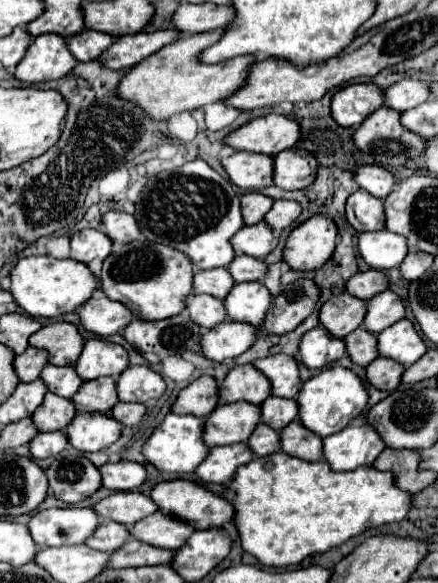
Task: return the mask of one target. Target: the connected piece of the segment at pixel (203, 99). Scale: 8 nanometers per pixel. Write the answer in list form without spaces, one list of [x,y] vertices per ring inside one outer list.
[[[223,29],[199,35],[181,35],[175,43],[165,45],[159,53],[153,53],[141,63],[133,65],[121,79],[115,93],[119,95],[119,99],[133,101],[135,107],[151,115],[151,119],[169,119],[175,113],[193,111],[203,105],[225,99],[239,87],[243,87],[247,67],[251,67],[253,57],[235,57],[217,65],[199,63],[199,53],[211,43],[215,43],[221,33]]]

